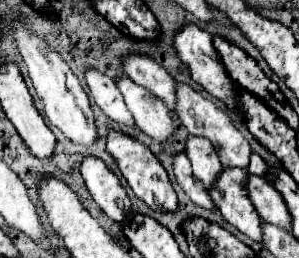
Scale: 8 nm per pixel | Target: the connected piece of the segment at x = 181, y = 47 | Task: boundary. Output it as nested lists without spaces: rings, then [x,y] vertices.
[[[186,22],[178,32],[174,32],[172,44],[174,44],[174,50],[176,50],[178,58],[190,68],[192,80],[196,84],[200,84],[208,94],[212,94],[218,100],[222,100],[232,112],[236,112],[236,106],[238,106],[238,100],[236,100],[238,98],[238,90],[236,90],[236,84],[232,82],[232,78],[228,76],[228,72],[224,70],[224,64],[218,58],[218,52],[212,46],[212,36],[206,30],[198,28],[196,24]]]

